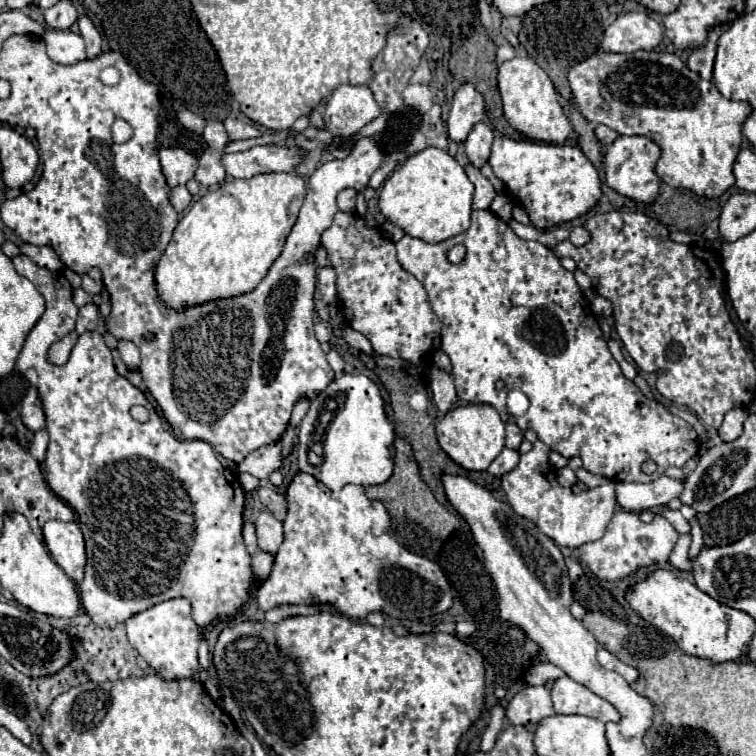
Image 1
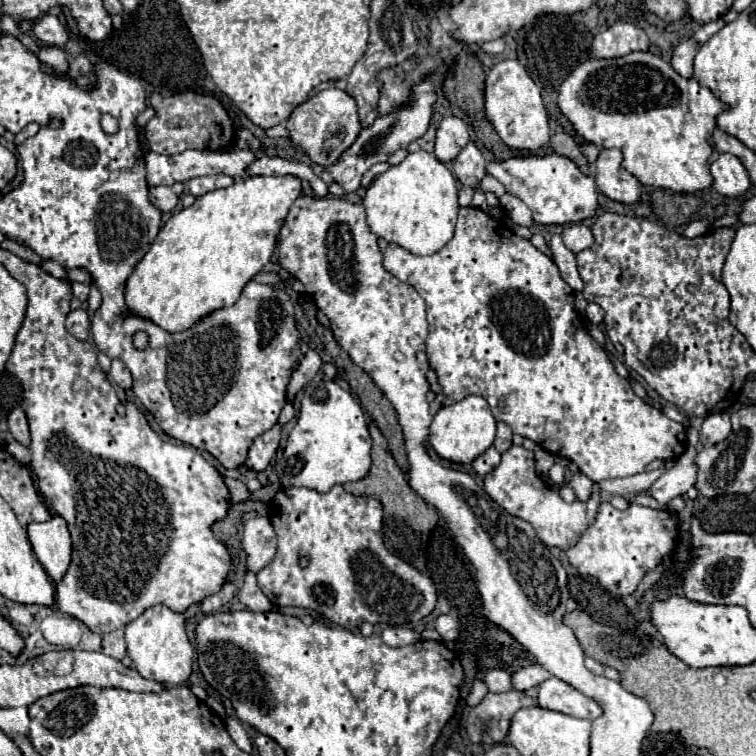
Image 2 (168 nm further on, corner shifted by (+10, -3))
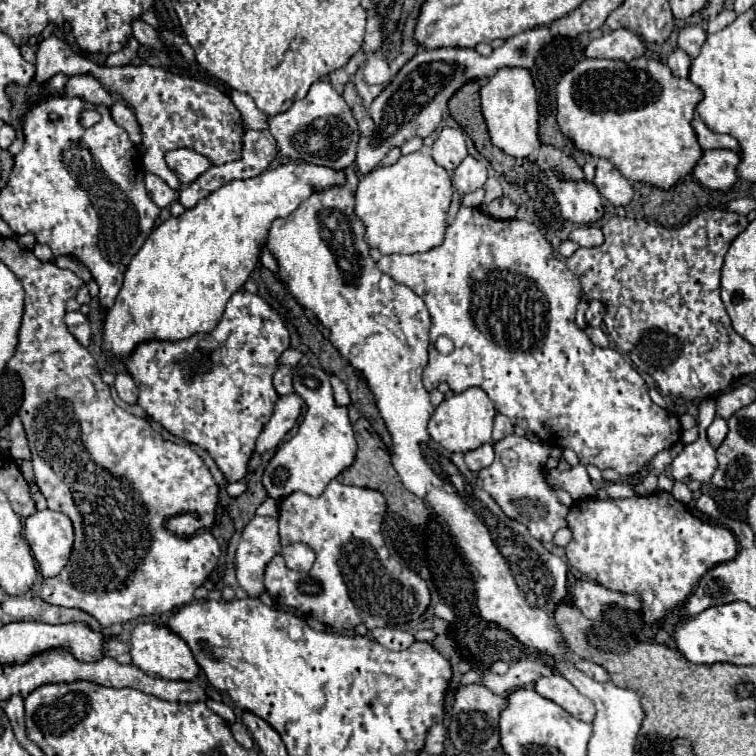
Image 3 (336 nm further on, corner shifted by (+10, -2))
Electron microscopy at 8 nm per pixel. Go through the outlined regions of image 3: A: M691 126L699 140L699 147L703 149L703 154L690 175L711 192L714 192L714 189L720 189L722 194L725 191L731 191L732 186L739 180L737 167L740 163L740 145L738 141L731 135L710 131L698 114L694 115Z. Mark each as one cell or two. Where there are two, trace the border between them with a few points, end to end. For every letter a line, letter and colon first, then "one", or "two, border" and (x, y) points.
A: two, border (703, 151), (711, 148), (729, 148), (738, 152)

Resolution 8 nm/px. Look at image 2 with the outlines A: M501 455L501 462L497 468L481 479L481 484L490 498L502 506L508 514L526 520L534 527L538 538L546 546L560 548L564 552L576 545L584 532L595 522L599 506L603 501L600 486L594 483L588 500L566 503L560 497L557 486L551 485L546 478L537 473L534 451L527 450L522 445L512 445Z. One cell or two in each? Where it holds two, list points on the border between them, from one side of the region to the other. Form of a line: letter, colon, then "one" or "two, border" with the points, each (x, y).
A: one

